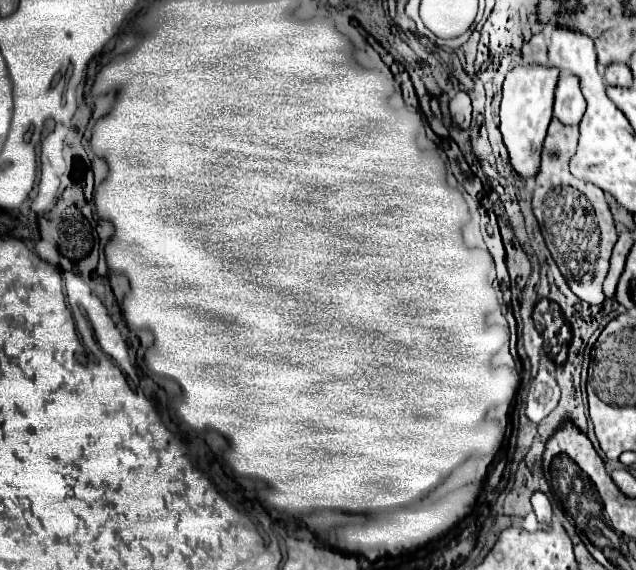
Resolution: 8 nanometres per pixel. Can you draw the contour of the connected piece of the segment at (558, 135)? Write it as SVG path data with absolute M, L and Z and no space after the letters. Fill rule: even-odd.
M555 119L551 121L547 139L545 139L545 147L547 147L547 153L551 153L551 149L559 149L559 157L551 159L551 157L547 157L547 153L541 155L543 161L539 167L539 175L535 177L537 185L535 185L535 193L533 193L533 213L541 227L545 245L551 251L553 261L557 263L569 289L581 301L599 305L605 299L601 285L603 285L603 279L609 269L609 257L611 257L611 249L617 241L617 231L615 231L615 223L613 223L613 217L607 207L603 191L591 183L575 179L569 173L567 163L569 163L571 155L575 153L577 137L579 137L577 125L565 127Z

